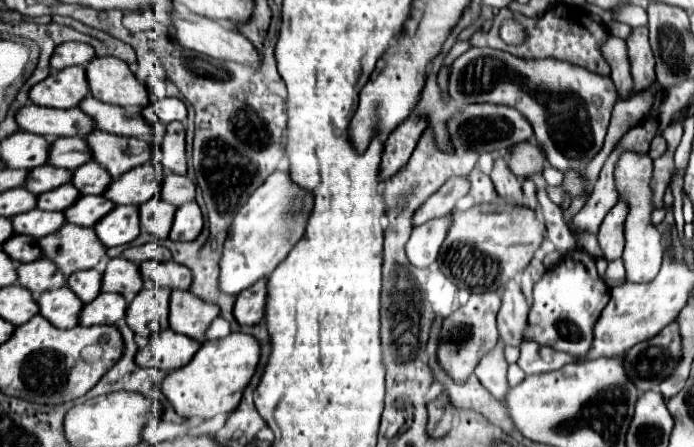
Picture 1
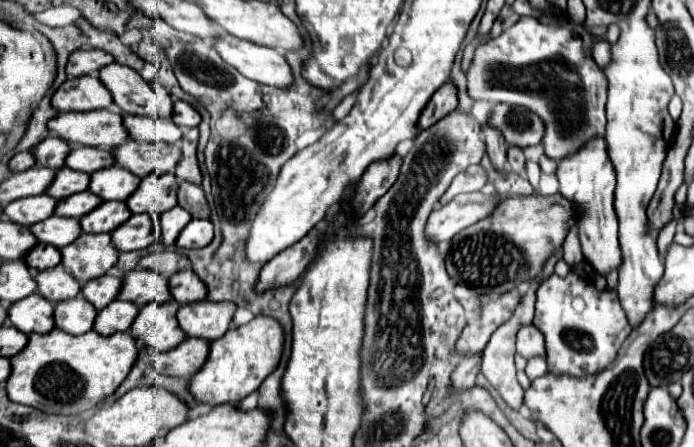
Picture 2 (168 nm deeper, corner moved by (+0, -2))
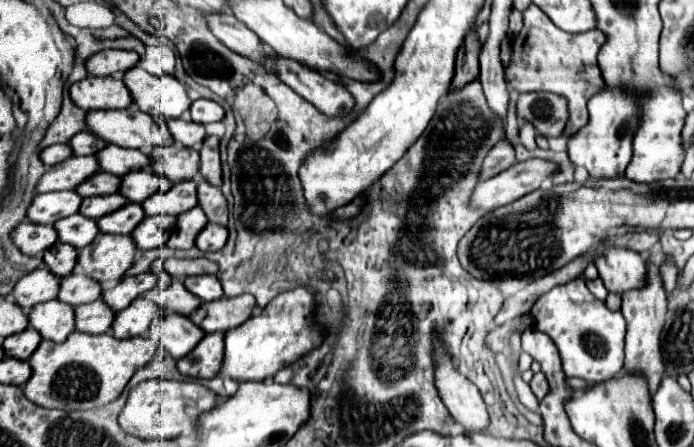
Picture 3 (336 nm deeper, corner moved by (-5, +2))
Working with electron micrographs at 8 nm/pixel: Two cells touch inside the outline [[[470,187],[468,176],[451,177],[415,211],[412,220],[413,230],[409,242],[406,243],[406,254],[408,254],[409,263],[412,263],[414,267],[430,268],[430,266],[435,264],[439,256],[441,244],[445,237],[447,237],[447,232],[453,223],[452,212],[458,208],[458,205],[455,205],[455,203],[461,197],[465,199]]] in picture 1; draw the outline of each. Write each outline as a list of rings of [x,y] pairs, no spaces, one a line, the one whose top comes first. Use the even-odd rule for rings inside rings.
[[[468,176],[451,177],[415,211],[412,225],[419,226],[427,223],[430,219],[452,214],[458,208],[458,205],[455,205],[455,203],[461,197],[465,199],[470,187]]]
[[[448,214],[430,219],[422,225],[413,226],[409,242],[406,243],[409,263],[417,268],[430,268],[434,265],[452,223],[453,216]]]

